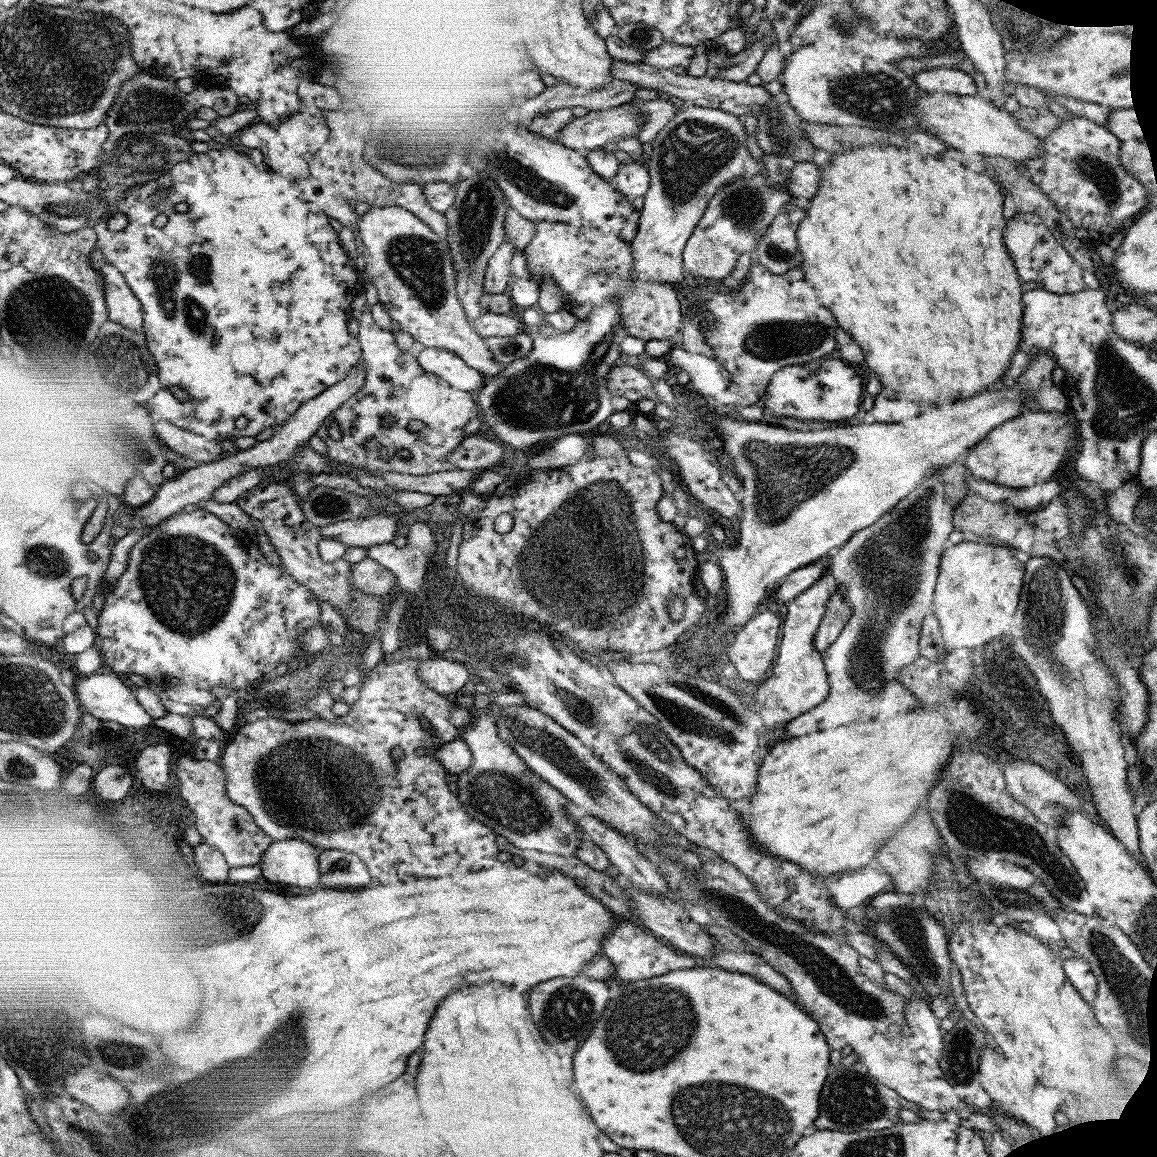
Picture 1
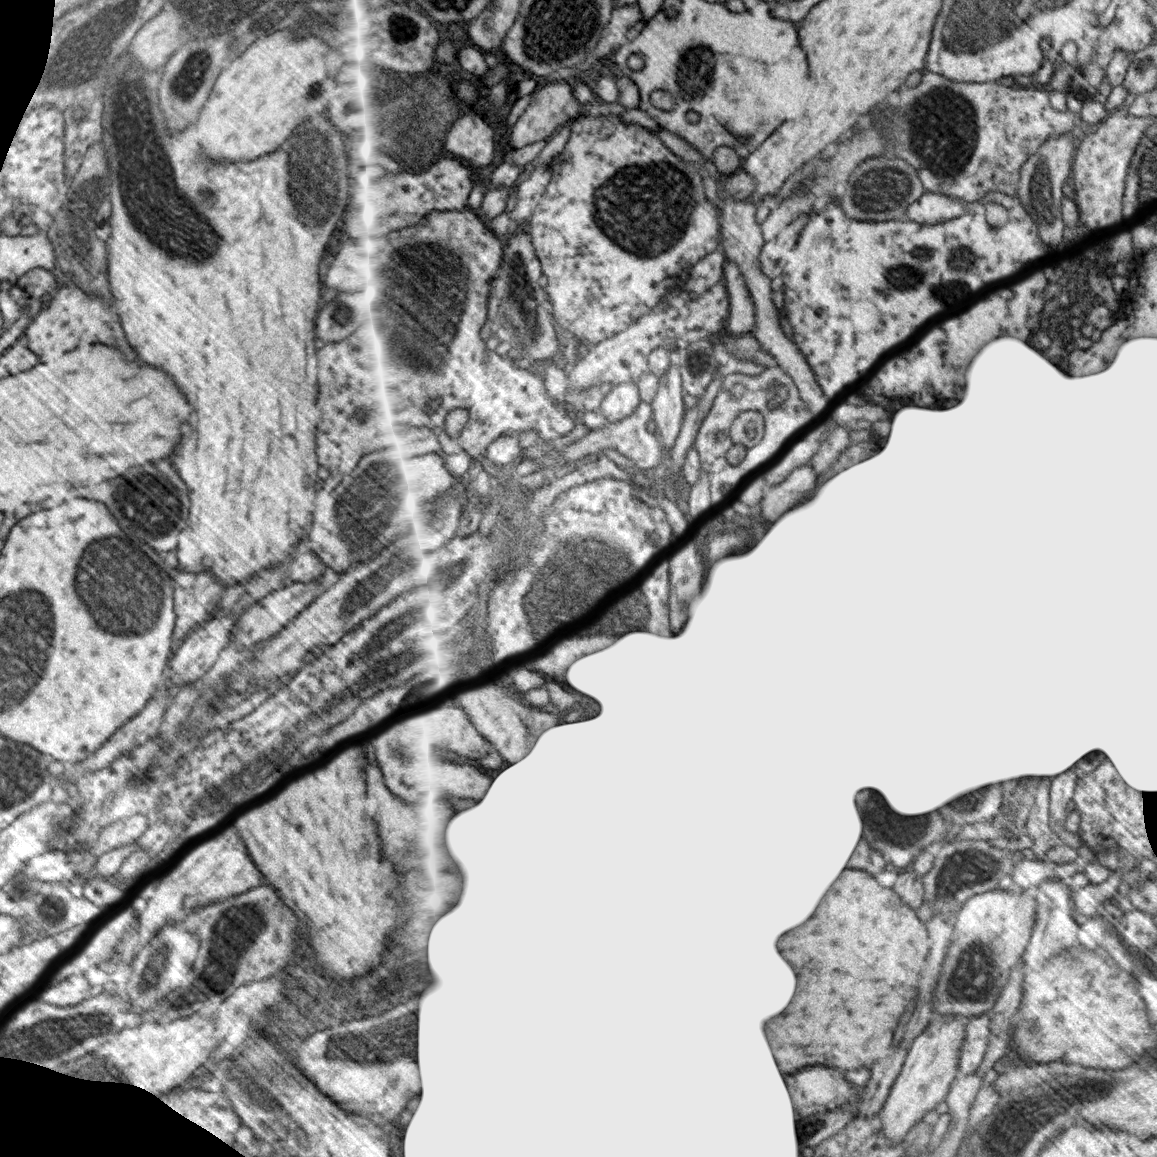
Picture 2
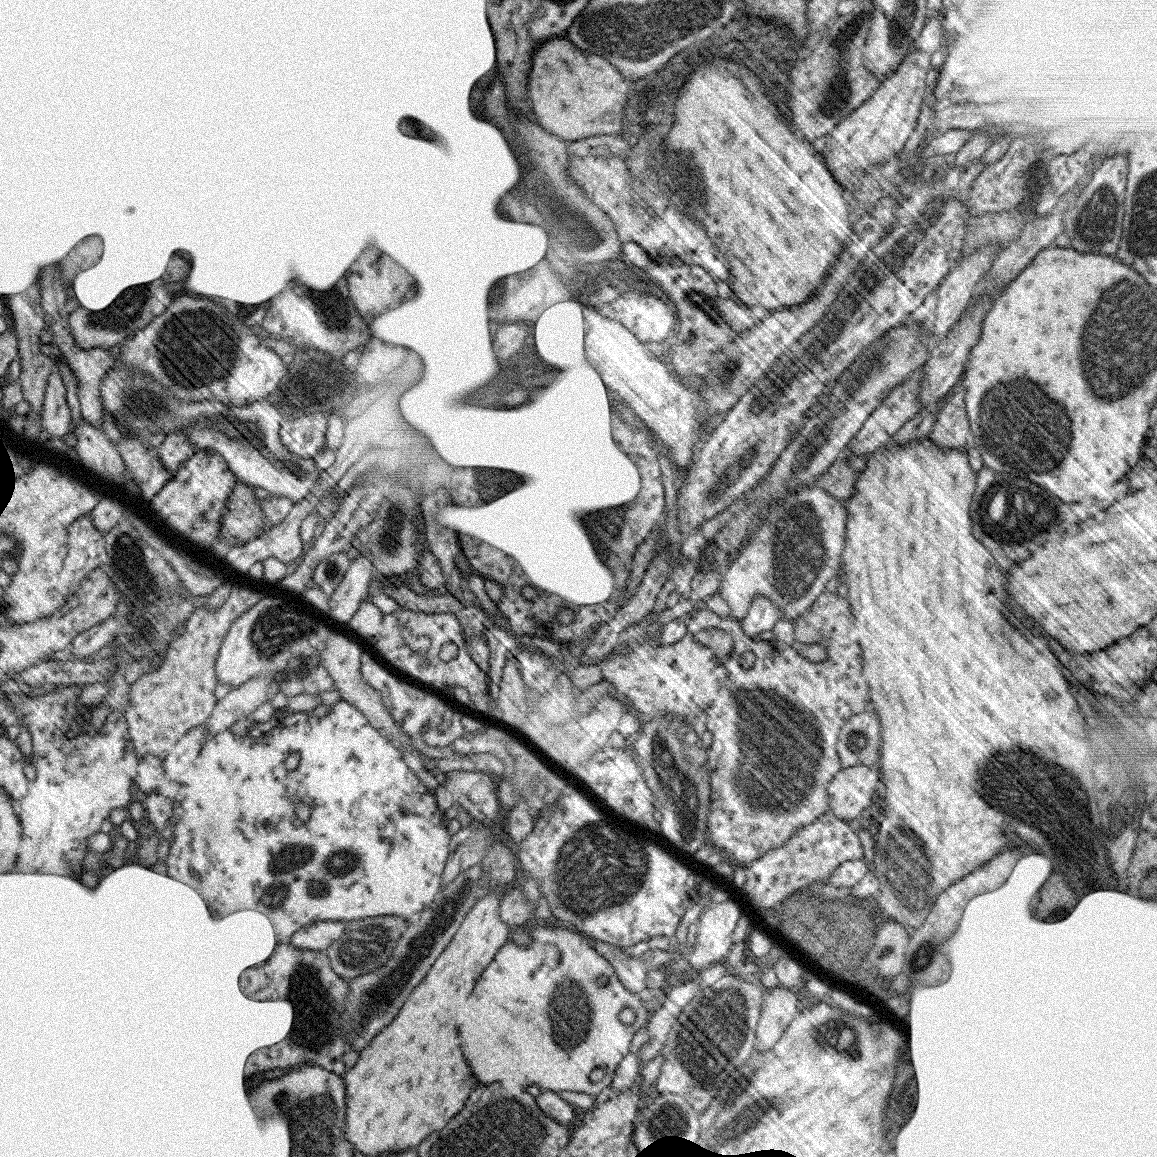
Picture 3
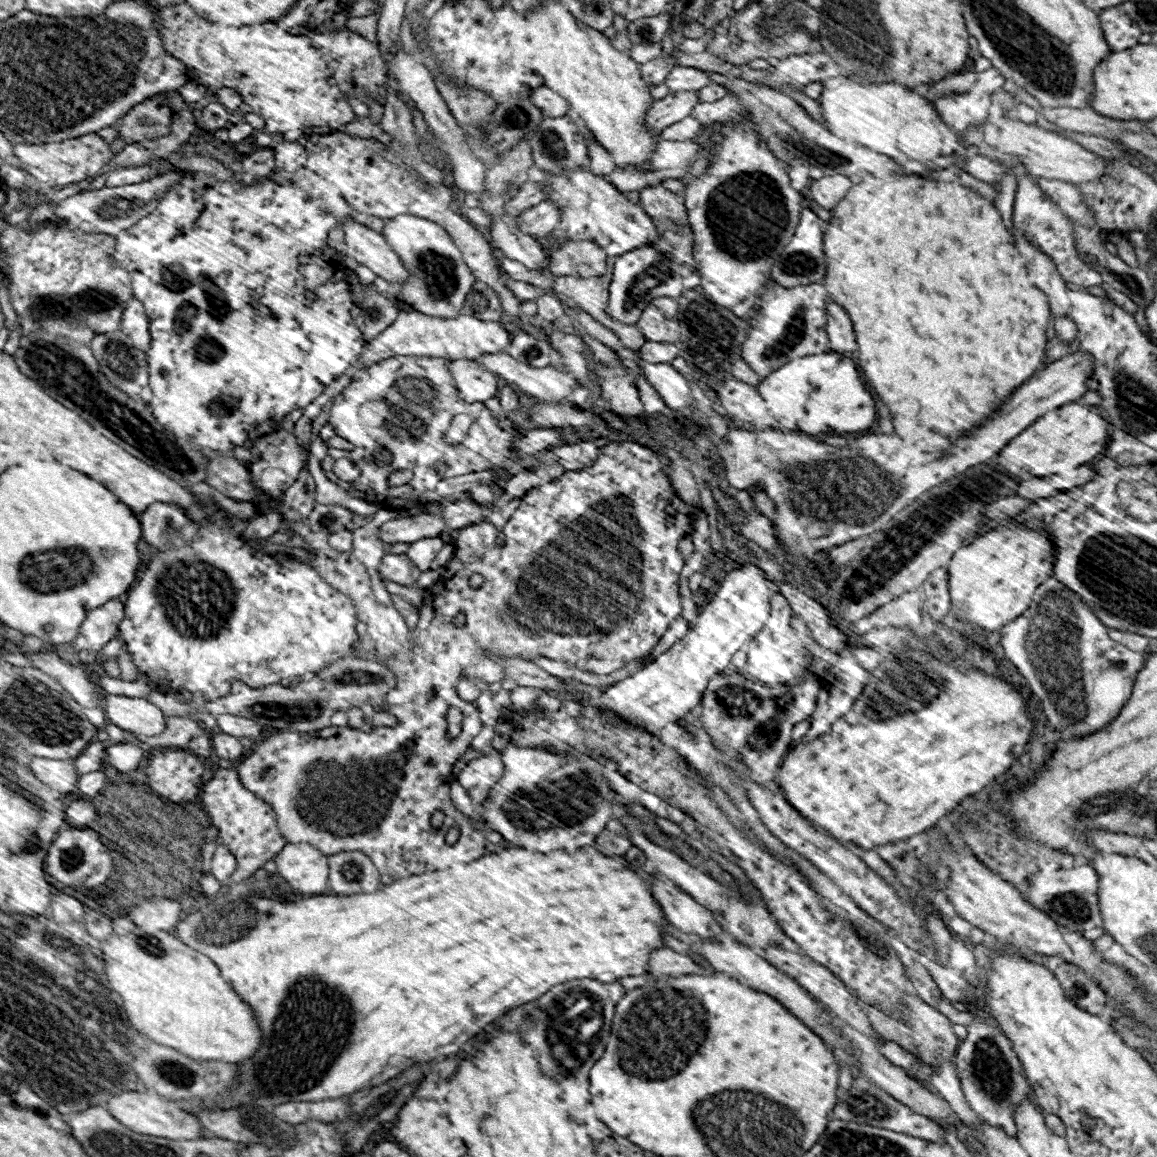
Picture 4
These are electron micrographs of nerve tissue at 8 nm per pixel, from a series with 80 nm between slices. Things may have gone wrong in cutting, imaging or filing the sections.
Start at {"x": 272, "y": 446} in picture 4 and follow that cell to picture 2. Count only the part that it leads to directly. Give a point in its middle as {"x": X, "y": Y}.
{"x": 741, "y": 316}

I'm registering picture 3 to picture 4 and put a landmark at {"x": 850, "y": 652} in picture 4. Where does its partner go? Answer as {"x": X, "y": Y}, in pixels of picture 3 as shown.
{"x": 646, "y": 232}

